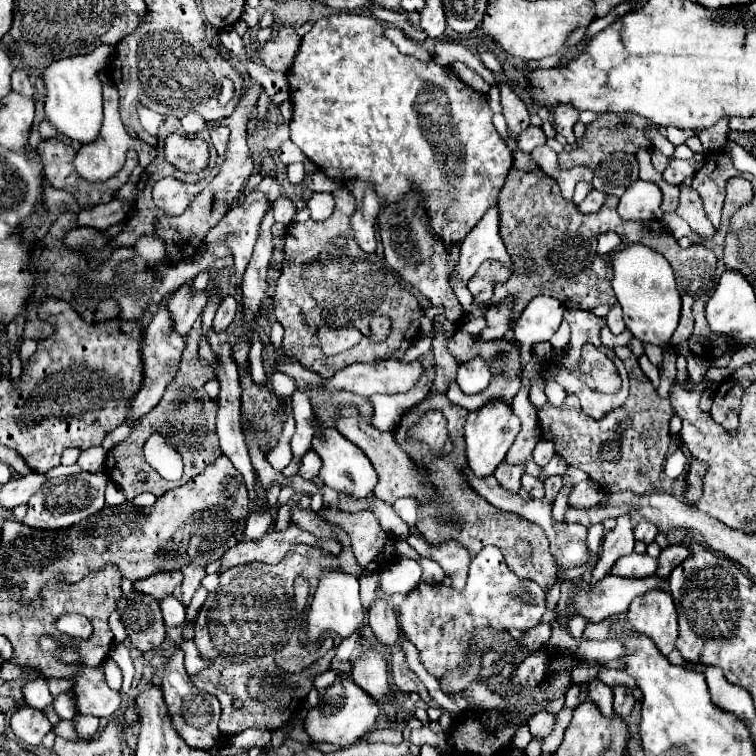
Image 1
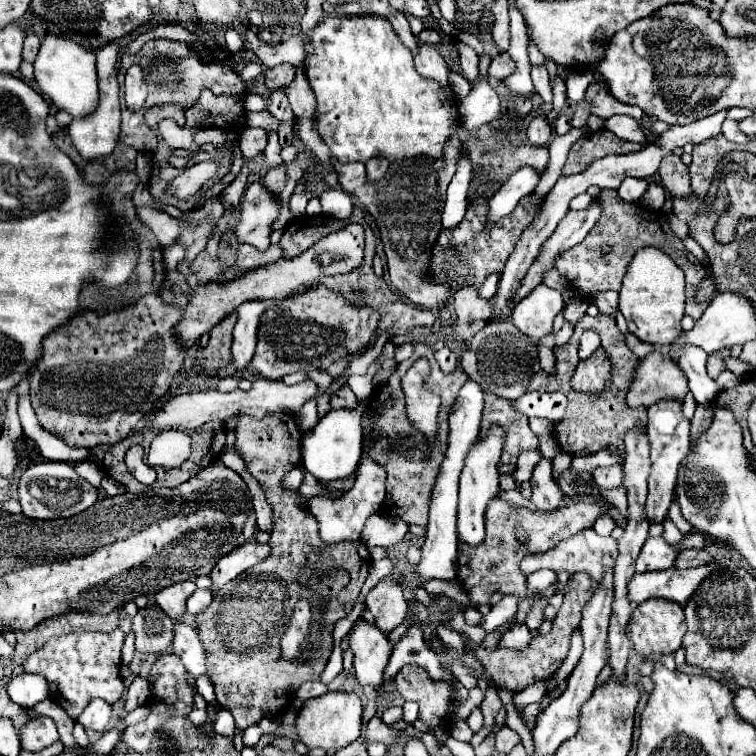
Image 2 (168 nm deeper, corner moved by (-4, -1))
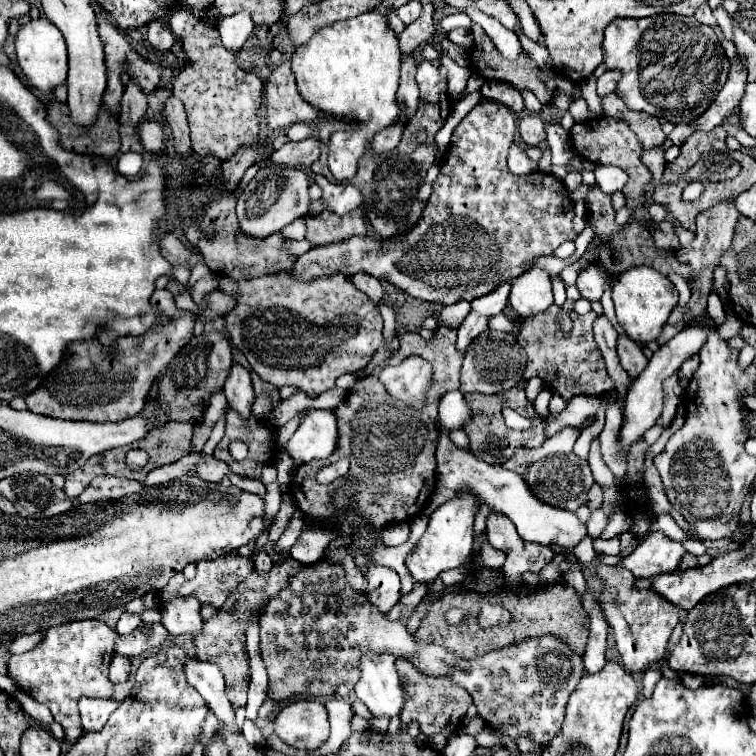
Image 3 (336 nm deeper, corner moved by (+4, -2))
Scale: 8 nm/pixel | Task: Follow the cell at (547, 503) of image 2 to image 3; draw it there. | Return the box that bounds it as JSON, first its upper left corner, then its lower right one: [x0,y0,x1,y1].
[437,431,587,551]

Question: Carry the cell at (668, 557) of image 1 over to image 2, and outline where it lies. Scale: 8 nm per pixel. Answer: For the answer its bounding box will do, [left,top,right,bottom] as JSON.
[675,548,713,568]

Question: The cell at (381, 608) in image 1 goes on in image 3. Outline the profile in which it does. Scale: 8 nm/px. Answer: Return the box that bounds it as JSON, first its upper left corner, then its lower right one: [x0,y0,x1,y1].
[365,563,401,613]

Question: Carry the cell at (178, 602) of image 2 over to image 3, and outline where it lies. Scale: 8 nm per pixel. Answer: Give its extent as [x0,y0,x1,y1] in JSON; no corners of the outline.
[161,597,203,635]

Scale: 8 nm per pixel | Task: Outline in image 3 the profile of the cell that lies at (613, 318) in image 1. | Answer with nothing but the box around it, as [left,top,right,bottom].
[577,265,611,301]

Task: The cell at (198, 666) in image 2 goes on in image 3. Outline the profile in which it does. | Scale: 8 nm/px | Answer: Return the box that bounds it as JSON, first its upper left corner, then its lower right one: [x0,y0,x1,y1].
[183,655,237,733]

